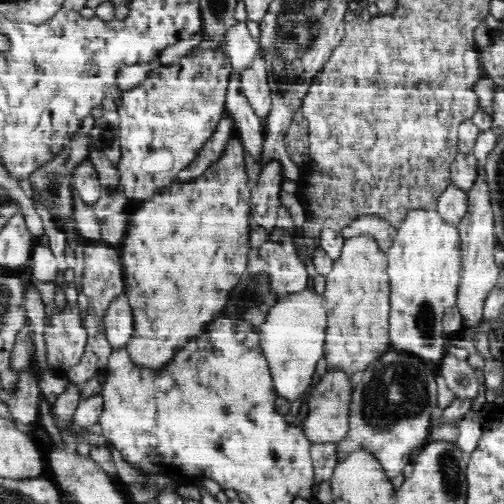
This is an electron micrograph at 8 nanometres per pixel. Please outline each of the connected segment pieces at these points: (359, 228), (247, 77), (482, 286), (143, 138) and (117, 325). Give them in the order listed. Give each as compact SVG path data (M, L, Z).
M363 215L358 216L347 226L344 226L341 233L344 238L354 238L354 236L369 232L376 236L380 243L380 248L388 251L394 244L398 229L398 227L392 225L392 223L386 221L384 218L374 215Z
M259 44L250 66L240 73L240 82L248 104L265 128L272 110L272 101L264 61L260 59Z
M477 161L477 178L474 185L467 191L467 214L459 223L460 236L463 240L464 284L460 290L457 307L463 316L463 330L477 328L483 318L483 304L486 296L496 285L499 268L494 264L495 226L494 206L492 206L492 187L488 185L486 166Z
M196 48L171 65L158 67L140 86L120 94L122 105L117 112L121 156L117 170L124 196L129 200L148 200L176 182L180 172L196 160L222 116L233 72L228 58L220 56L219 52Z
M126 294L116 297L105 318L107 340L114 347L126 347L135 338L135 318Z

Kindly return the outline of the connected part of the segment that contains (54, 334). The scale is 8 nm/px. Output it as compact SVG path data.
M66 306L64 313L54 314L49 322L46 322L45 342L47 343L47 362L50 370L58 375L64 375L72 366L79 363L86 344L86 330L79 322L77 306Z

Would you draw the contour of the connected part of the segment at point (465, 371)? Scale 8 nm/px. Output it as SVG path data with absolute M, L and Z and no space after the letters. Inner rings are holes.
M446 354L441 358L437 368L440 369L448 388L452 390L456 399L473 403L480 398L478 380L467 361Z

